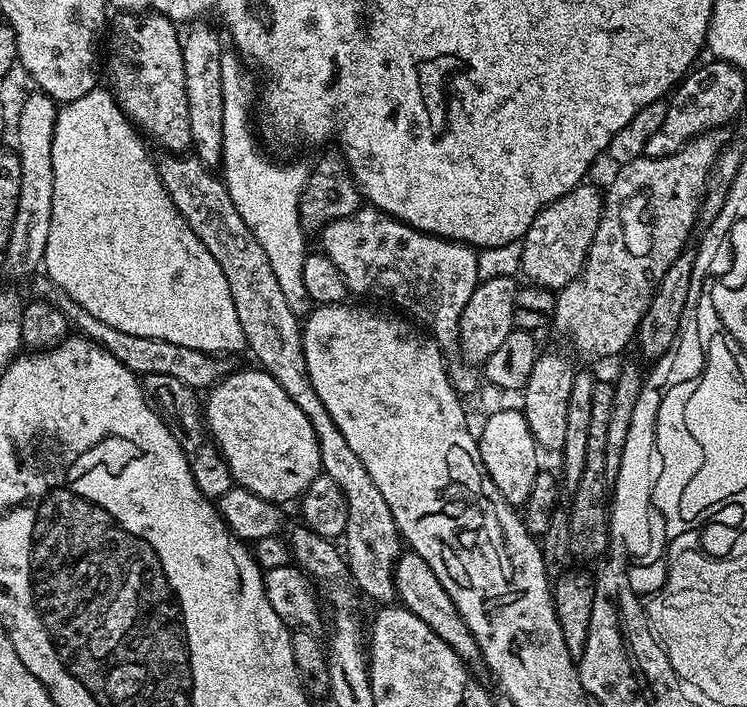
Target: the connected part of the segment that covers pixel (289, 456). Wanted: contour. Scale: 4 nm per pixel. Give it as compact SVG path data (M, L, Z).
M259 366L251 367L252 368L244 368L241 372L239 372L239 370L229 372L224 379L219 380L217 384L207 389L206 399L203 401L206 428L216 447L220 449L220 454L223 456L224 461L228 463L228 468L232 471L233 481L235 481L239 487L258 494L258 498L266 498L274 504L284 506L287 505L287 500L293 499L292 501L295 501L297 498L303 496L305 490L314 482L314 478L321 475L322 469L320 466L318 438L314 434L314 426L310 422L310 418L306 418L306 414L302 414L302 410L298 410L298 406L294 406L294 401L290 398L290 394L286 394L286 390L282 390L282 386L278 386L278 382L274 382L274 378L269 372L265 372L264 369Z

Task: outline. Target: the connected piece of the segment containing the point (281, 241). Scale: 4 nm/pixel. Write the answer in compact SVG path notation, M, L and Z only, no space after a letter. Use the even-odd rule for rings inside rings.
M225 54L222 58L222 179L228 188L234 206L238 206L238 214L242 214L242 222L250 226L254 238L258 238L258 246L270 258L270 266L274 269L274 278L278 278L278 287L286 302L290 302L290 310L297 314L309 311L310 301L303 285L302 266L304 258L310 251L307 244L304 227L300 224L300 199L302 190L308 181L309 165L304 164L275 164L270 157L264 156L260 149L261 141L252 137L252 95L257 95L258 88L252 85L252 80L240 69L242 60L239 55Z

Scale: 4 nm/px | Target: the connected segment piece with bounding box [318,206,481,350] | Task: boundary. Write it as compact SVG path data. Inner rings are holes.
M362 206L354 214L330 222L319 233L318 239L320 239L319 247L328 255L330 262L338 266L353 297L381 296L382 299L397 304L401 308L397 308L401 313L407 314L425 329L432 328L428 329L430 335L441 349L449 350L448 348L457 347L462 310L466 310L466 302L470 302L470 294L474 294L477 284L481 281L477 249L472 245L464 244L460 240L447 240L441 236L419 232L406 222L371 206Z

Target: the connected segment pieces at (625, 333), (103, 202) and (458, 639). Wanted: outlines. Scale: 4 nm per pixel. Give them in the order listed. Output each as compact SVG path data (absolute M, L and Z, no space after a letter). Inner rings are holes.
M727 127L715 128L709 132L704 132L698 138L694 138L686 146L682 146L682 150L678 150L669 156L662 158L650 158L642 155L637 160L629 164L619 165L615 169L616 177L612 180L608 192L603 193L604 209L602 210L602 218L598 222L598 230L594 234L594 242L590 246L590 250L586 254L586 262L582 266L582 270L578 274L578 278L574 278L569 284L559 289L555 293L556 309L553 312L551 323L556 326L557 330L577 348L584 356L589 356L592 360L604 360L607 356L616 356L628 343L635 341L638 336L638 329L642 318L646 314L646 310L650 306L652 296L656 292L656 287L662 282L662 278L666 274L666 270L670 270L670 262L674 262L674 258L678 258L678 254L682 254L688 247L688 239L692 236L692 227L697 227L700 218L700 203L708 190L708 181L712 175L712 170L716 166L717 160L720 159L721 152L724 151L730 140L730 132Z
M97 86L90 90L88 94L82 95L77 101L65 103L63 107L56 113L56 125L53 132L53 168L54 168L54 196L53 209L50 217L50 234L46 243L45 256L43 260L43 271L48 271L48 276L61 289L63 295L68 296L74 302L78 302L78 306L82 306L86 310L90 310L90 314L94 314L94 318L98 318L102 322L106 322L106 326L114 326L114 330L126 330L126 334L138 334L138 338L162 338L166 342L175 342L178 346L190 346L190 350L198 350L199 352L211 352L213 354L232 354L228 352L244 352L246 345L244 335L242 334L242 322L238 322L238 314L234 311L234 298L230 298L230 286L226 282L226 274L222 274L222 266L218 266L218 262L214 262L214 254L210 254L210 250L206 250L206 246L202 246L202 242L198 238L198 234L194 234L194 230L190 230L190 226L186 226L186 222L182 218L182 214L178 214L178 210L174 206L174 202L170 202L170 194L166 194L166 190L162 186L162 178L156 169L156 160L154 156L148 153L149 145L142 139L141 133L137 131L131 120L124 115L123 108L116 102L116 97L107 87Z
M411 550L401 551L396 559L396 568L392 571L392 582L396 585L399 603L409 608L414 614L418 614L418 618L422 618L422 622L426 622L426 626L430 626L430 630L434 630L434 634L438 634L438 638L446 642L446 646L456 651L460 660L469 666L481 663L480 648L474 642L474 634L470 634L450 594L446 594L442 582L438 582L434 570L430 570L426 558L422 558L417 552Z

